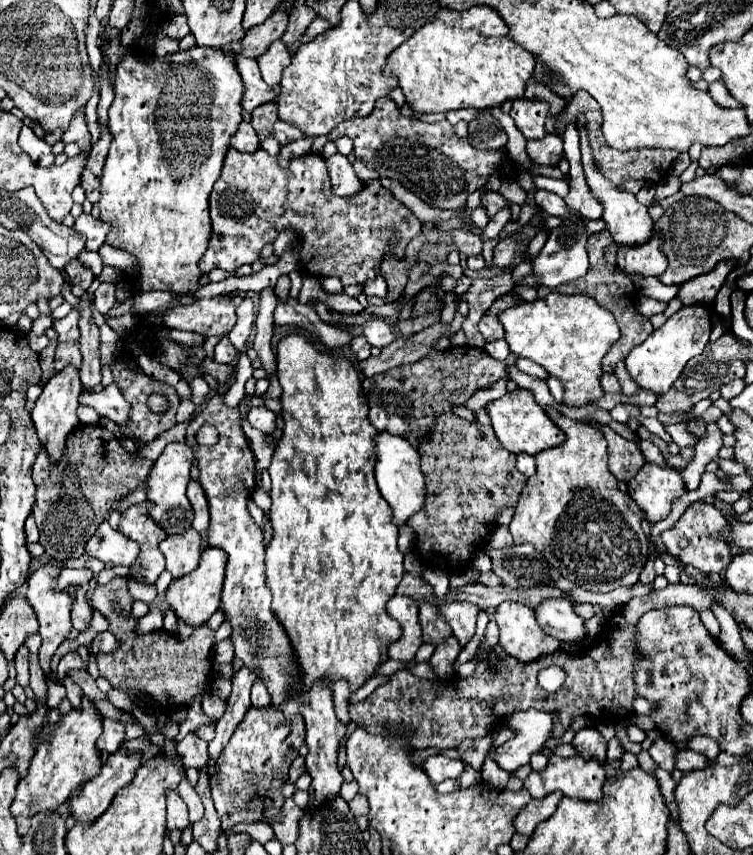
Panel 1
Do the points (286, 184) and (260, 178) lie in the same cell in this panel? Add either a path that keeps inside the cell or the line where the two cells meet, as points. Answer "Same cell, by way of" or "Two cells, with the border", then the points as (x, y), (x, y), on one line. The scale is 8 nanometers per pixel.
Same cell, by way of (279, 177)

